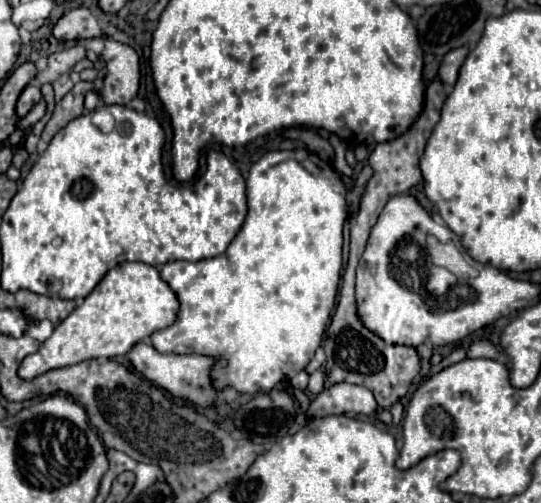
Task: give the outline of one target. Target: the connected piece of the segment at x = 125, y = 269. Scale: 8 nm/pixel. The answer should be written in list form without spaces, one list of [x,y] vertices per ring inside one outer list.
[[[122,262],[116,268],[108,270],[106,276],[102,278],[102,282],[98,282],[98,286],[84,298],[84,302],[72,312],[68,314],[68,318],[64,318],[52,332],[52,336],[40,344],[36,354],[28,354],[18,368],[18,376],[22,380],[32,380],[48,370],[54,368],[62,368],[62,366],[72,366],[78,364],[82,360],[90,360],[90,358],[114,358],[114,356],[122,356],[126,354],[136,342],[140,342],[142,338],[152,336],[158,330],[164,330],[166,326],[170,326],[176,320],[178,314],[178,298],[176,294],[170,290],[170,286],[160,278],[158,270],[150,264],[144,262]]]

